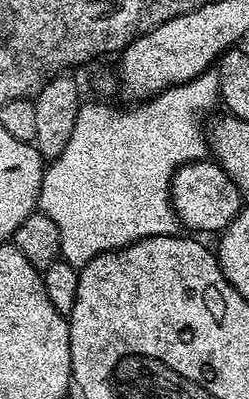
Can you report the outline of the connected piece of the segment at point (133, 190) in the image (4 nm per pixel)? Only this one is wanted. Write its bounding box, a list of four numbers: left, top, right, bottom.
[38,71,219,269]

